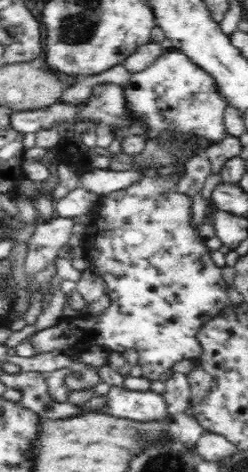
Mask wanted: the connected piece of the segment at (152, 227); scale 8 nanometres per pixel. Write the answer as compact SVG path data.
M152 167L145 168L145 171L147 174L139 182L131 184L124 190L107 194L94 211L87 240L90 246L88 251L90 263L107 282L105 294L111 304L97 316L87 314L75 318L61 317L57 324L41 328L29 335L29 342L35 350L35 355L57 350L71 357L93 346L105 347L119 353L132 348L138 353L137 372L142 372L142 376L150 381L157 380L161 378L161 374L170 372L173 364L181 360L195 362L203 354L203 345L197 338L200 328L207 321L225 314L225 310L232 306L221 268L213 262L209 248L197 229L191 225L192 199L179 193L172 194L180 176L174 172L159 176L154 173Z

